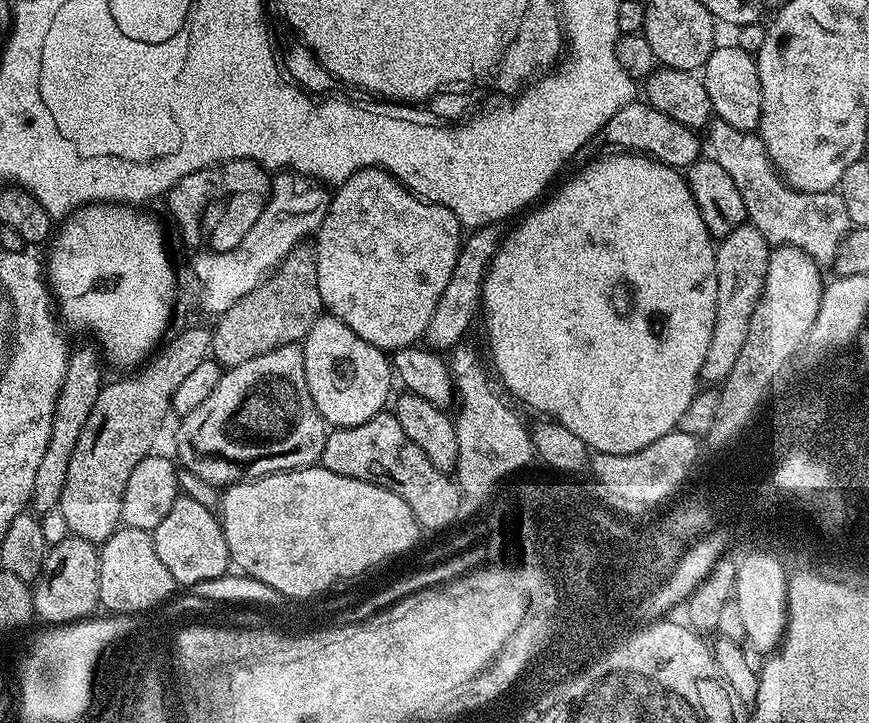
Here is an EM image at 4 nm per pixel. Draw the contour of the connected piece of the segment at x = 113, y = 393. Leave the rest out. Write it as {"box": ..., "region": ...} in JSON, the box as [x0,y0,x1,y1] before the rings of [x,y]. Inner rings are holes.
{"box":[58,328,212,546],"region":[[[188,328],[139,370],[101,387],[98,402],[94,402],[94,410],[90,410],[82,434],[78,434],[78,446],[74,446],[58,505],[71,535],[99,546],[121,527],[122,494],[126,494],[130,473],[155,449],[152,447],[164,424],[164,415],[169,415],[174,390],[182,386],[182,378],[209,359],[211,351],[212,328]]]}

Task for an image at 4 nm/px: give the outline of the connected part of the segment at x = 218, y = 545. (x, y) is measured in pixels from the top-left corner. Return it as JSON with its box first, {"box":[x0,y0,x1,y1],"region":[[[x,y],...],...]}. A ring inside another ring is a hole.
{"box":[151,495,229,586],"region":[[[177,495],[174,506],[170,506],[170,514],[158,522],[151,534],[154,550],[158,550],[158,558],[162,558],[162,566],[170,570],[177,585],[191,586],[206,582],[207,579],[216,579],[229,571],[228,547],[219,515],[201,503],[194,502],[192,497]]]}

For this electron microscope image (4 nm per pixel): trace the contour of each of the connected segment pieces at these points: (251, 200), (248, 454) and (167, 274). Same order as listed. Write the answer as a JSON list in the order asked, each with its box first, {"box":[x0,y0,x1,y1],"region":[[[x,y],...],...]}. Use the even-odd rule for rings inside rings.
[{"box":[166,160,273,252],"region":[[[231,160],[215,164],[194,174],[186,174],[166,194],[168,212],[180,231],[180,236],[195,250],[229,252],[250,234],[250,226],[258,222],[268,204],[273,181],[268,180],[269,169],[253,160]]]},{"box":[175,344,329,486],"region":[[[300,344],[278,346],[266,354],[258,354],[258,358],[250,358],[250,362],[242,362],[242,366],[227,369],[218,386],[210,390],[210,398],[179,423],[175,456],[179,467],[215,486],[238,484],[242,480],[256,480],[275,472],[293,472],[295,468],[319,465],[329,433],[322,414],[318,414],[318,406],[314,406],[314,398],[310,398],[310,386],[306,386],[306,362]]]},{"box":[59,204,176,370],"region":[[[86,204],[59,225],[59,315],[67,327],[69,324],[72,328],[96,332],[95,343],[102,349],[107,363],[109,360],[124,368],[120,370],[135,369],[153,355],[155,344],[163,338],[172,320],[172,299],[176,296],[176,272],[168,257],[164,232],[159,222],[144,211],[148,210],[127,204]]]}]

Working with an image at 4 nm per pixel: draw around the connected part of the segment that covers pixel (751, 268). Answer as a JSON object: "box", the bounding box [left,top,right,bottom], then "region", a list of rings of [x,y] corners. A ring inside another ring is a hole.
{"box":[702,223,770,382],"region":[[[744,223],[725,240],[715,245],[716,277],[718,278],[718,298],[714,310],[714,330],[710,338],[710,350],[706,350],[706,362],[702,373],[708,382],[723,382],[730,374],[738,354],[742,352],[742,342],[750,330],[750,318],[764,289],[766,266],[770,245],[762,234],[750,223]]]}

